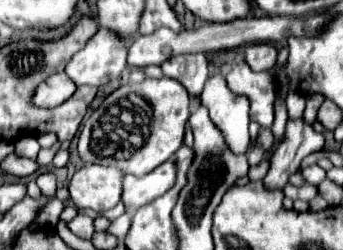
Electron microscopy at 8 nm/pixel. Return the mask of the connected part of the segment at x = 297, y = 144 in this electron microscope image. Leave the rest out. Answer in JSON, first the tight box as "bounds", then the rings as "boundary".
{"bounds":[262,120,325,190],"boundary":[[[288,120],[284,136],[284,142],[272,154],[270,170],[262,180],[264,186],[270,190],[284,188],[288,184],[290,174],[298,172],[302,158],[316,150],[322,150],[325,145],[324,136],[314,132],[312,126],[304,124],[304,120]]]}

